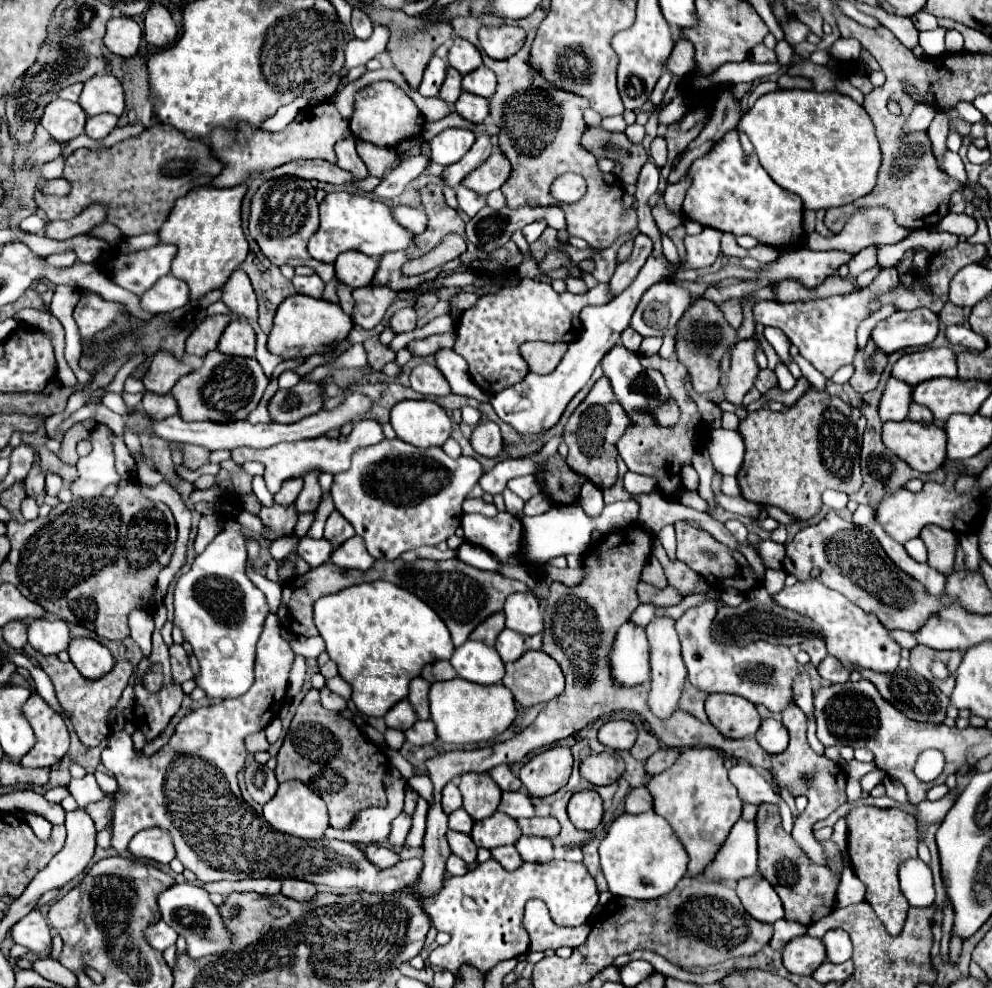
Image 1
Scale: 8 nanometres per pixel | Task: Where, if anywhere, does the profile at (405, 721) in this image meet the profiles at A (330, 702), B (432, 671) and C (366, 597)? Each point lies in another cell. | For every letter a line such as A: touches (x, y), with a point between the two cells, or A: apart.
A: apart
B: apart
C: touches (393, 705)

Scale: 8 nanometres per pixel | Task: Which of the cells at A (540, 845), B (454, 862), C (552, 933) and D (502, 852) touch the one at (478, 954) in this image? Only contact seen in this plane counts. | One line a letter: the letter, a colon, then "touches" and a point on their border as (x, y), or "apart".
A: touches (540, 862)
B: touches (460, 875)
C: touches (549, 916)
D: touches (505, 868)

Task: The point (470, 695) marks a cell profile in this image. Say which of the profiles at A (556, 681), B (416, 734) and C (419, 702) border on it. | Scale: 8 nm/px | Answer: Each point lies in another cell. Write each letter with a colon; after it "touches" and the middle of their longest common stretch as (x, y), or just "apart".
A: touches (511, 694)
B: touches (434, 728)
C: touches (428, 701)

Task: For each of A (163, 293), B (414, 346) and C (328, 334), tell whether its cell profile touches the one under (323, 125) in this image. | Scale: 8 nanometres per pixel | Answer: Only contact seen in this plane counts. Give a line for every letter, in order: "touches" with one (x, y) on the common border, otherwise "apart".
A: apart
B: apart
C: apart

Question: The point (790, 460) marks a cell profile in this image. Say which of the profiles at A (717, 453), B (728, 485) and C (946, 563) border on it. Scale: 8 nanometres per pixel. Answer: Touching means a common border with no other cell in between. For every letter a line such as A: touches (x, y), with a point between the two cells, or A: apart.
A: touches (744, 451)
B: touches (739, 485)
C: apart

